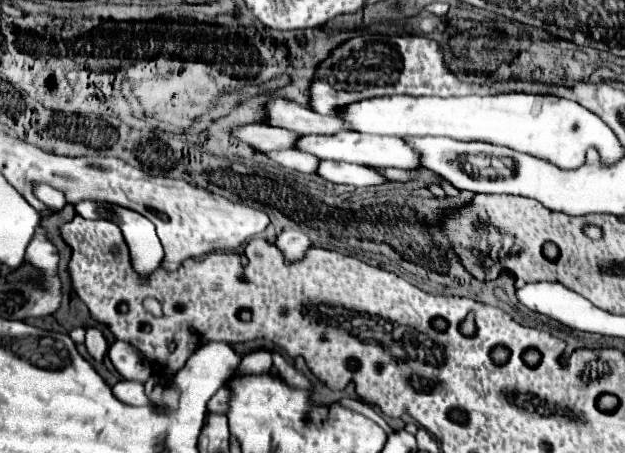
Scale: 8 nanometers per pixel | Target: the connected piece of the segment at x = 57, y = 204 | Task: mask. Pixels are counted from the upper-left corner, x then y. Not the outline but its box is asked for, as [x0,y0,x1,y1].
[33,183,67,209]

